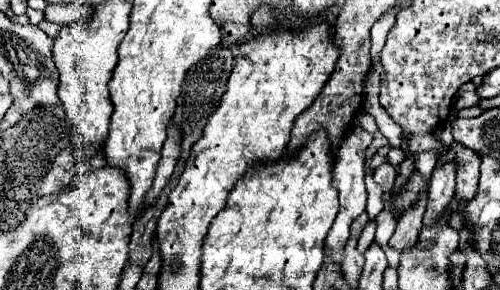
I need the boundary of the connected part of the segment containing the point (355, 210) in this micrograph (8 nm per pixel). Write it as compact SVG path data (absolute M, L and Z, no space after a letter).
M353 124L347 130L345 140L341 142L341 148L339 148L339 154L337 154L337 160L335 160L335 166L333 166L333 186L339 192L339 212L335 216L333 228L327 234L325 248L329 252L329 258L335 260L335 264L341 264L343 262L345 244L349 240L351 224L353 224L355 216L359 216L365 210L365 198L367 198L365 184L363 184L363 176L365 176L365 150L371 144L371 140L373 140L373 136L369 132L365 132L363 128L359 128L359 126Z

